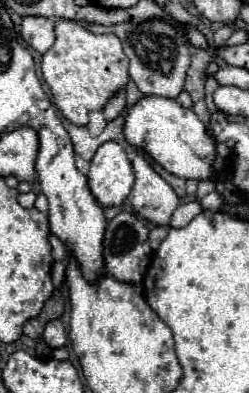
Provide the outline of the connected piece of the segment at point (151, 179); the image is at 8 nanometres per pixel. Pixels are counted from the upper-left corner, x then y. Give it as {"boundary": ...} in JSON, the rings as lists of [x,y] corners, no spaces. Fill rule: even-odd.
{"boundary":[[[136,155],[132,161],[136,181],[128,195],[134,211],[154,225],[168,225],[172,213],[178,207],[174,189],[150,167],[144,155]]]}

